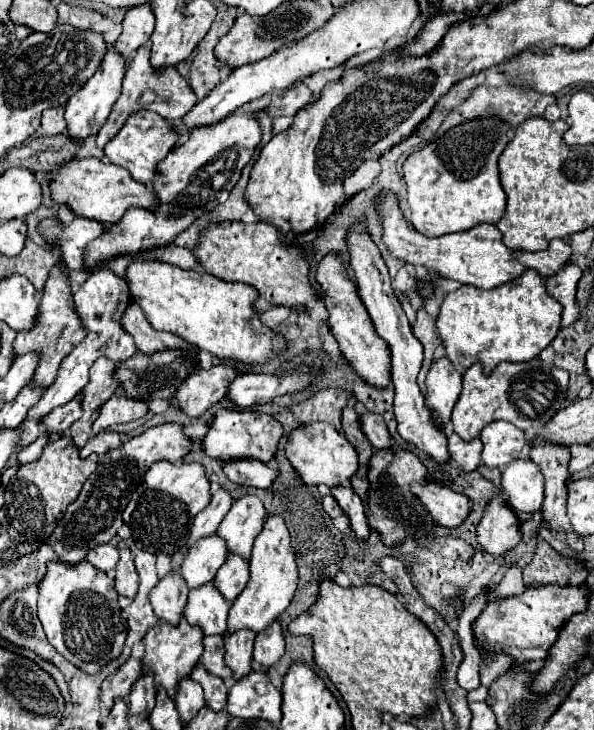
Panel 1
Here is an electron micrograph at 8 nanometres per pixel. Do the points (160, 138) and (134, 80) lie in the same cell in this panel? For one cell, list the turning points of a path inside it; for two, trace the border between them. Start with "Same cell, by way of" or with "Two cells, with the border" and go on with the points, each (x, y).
Two cells, with the border (124, 125), (126, 118), (129, 118), (131, 113), (136, 113), (141, 109), (158, 113), (158, 116), (166, 119), (171, 125)

